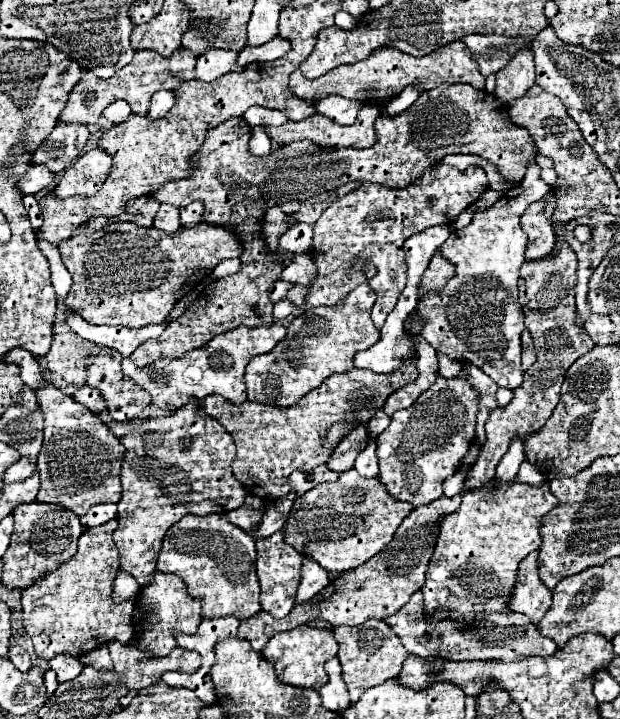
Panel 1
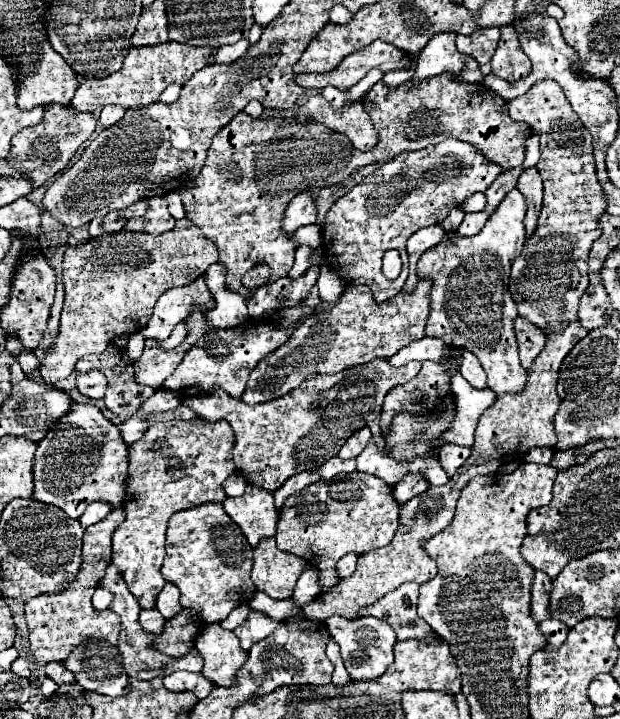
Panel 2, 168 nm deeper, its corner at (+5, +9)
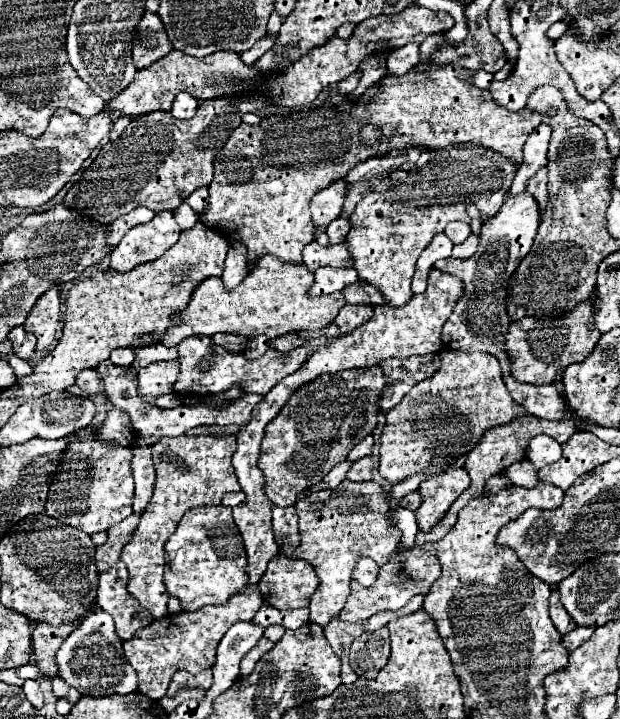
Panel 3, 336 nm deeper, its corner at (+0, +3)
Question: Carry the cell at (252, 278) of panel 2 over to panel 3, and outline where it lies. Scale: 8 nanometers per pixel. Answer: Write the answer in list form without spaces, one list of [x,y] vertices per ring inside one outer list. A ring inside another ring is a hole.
[[[264,255],[256,259],[246,279],[234,287],[226,289],[220,277],[204,279],[194,291],[188,307],[180,313],[181,322],[172,325],[162,339],[162,345],[176,347],[182,339],[193,335],[214,335],[214,333],[234,333],[248,339],[266,335],[276,339],[292,331],[322,329],[334,321],[338,311],[346,305],[342,293],[310,297],[308,291],[314,283],[314,275],[304,263],[284,263],[274,255]]]

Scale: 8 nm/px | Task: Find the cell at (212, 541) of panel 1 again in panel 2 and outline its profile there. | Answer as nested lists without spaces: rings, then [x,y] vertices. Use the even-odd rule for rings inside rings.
[[[205,503],[177,511],[167,525],[165,553],[161,569],[165,581],[179,587],[181,605],[191,609],[207,625],[223,621],[237,605],[249,603],[257,591],[249,577],[253,549],[221,503]]]

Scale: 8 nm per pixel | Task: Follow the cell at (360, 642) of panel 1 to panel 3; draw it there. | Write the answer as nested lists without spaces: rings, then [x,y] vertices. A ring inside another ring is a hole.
[[[388,627],[362,633],[358,639],[354,639],[350,647],[350,667],[358,677],[370,679],[388,663],[388,657],[390,657]]]

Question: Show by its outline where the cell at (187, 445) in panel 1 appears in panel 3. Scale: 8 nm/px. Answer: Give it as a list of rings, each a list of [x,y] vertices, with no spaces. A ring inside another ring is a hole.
[[[180,435],[174,439],[162,439],[162,443],[152,447],[152,459],[156,467],[156,487],[152,501],[142,513],[138,531],[134,539],[124,547],[122,561],[130,571],[128,591],[136,597],[136,601],[150,611],[154,619],[166,615],[168,593],[162,583],[164,571],[164,543],[176,531],[182,515],[194,505],[220,505],[222,495],[230,491],[240,491],[240,483],[234,475],[234,467],[230,463],[236,451],[234,437],[192,437]]]

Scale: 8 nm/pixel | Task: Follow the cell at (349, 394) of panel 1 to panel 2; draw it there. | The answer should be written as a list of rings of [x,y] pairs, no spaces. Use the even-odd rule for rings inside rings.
[[[377,359],[369,363],[369,373],[373,375],[367,375],[367,365],[349,367],[335,375],[317,375],[303,381],[287,395],[257,405],[235,399],[221,389],[183,399],[183,403],[201,419],[225,419],[235,433],[233,461],[237,471],[249,485],[275,491],[291,475],[323,465],[327,459],[335,457],[341,445],[357,429],[371,425],[379,417],[389,389],[411,381],[419,369],[419,361],[411,361],[399,369],[393,369],[385,359]]]

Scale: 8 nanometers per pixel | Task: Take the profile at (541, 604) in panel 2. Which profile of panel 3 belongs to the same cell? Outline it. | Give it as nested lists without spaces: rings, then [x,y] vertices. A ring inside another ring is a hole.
[[[554,589],[552,595],[550,595],[550,617],[552,617],[554,627],[558,629],[560,635],[566,635],[566,633],[570,633],[570,631],[574,631],[574,629],[578,627],[578,625],[574,623],[574,619],[570,619],[568,611],[562,607],[560,595],[558,595],[556,589]]]

